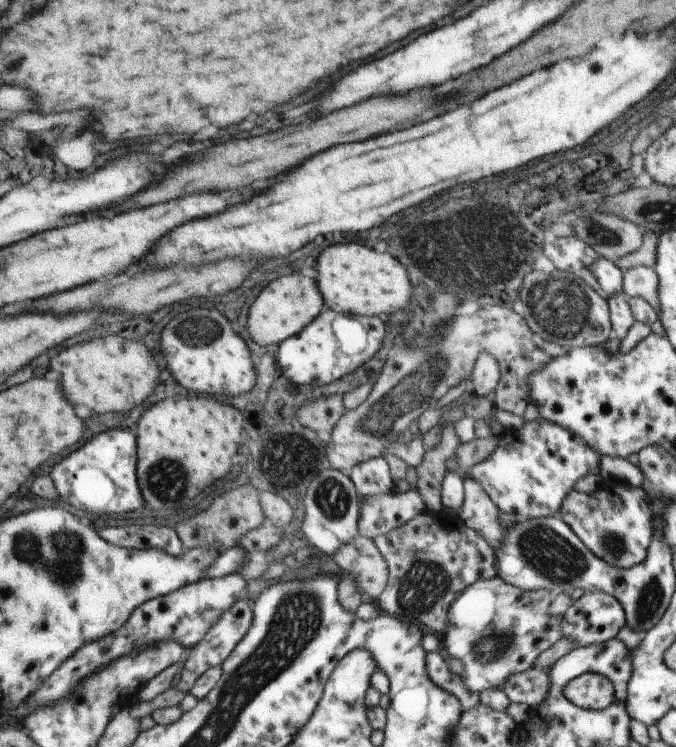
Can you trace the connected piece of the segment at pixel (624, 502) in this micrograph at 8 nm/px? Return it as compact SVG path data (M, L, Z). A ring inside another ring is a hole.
M604 478L597 490L589 494L572 490L564 496L559 517L581 542L605 564L629 568L645 560L653 536L653 513L648 493L640 486L632 487L616 479Z

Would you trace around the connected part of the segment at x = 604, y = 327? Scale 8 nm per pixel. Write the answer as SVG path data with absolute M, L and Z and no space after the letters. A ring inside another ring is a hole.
M557 269L551 272L531 271L527 273L519 286L519 300L523 304L523 316L528 323L528 327L537 333L540 340L551 342L561 346L565 351L577 346L603 345L607 340L607 334L611 332L609 320L607 320L607 304L605 300L595 294L580 276L574 273L566 273Z

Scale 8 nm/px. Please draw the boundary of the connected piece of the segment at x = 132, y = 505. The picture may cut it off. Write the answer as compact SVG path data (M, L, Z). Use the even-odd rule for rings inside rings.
M109 430L109 432L99 434L95 440L91 440L89 444L73 452L73 456L67 456L65 460L61 460L55 466L51 476L55 480L55 486L63 501L69 498L71 504L93 514L125 514L133 510L143 512L147 506L139 488L139 478L137 478L137 438L129 430Z

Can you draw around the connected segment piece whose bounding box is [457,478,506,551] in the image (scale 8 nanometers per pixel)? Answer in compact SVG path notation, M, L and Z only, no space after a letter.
M465 478L465 500L458 518L472 528L495 551L505 538L505 524L501 520L500 510L491 502L491 498L483 492L483 486L473 478Z

